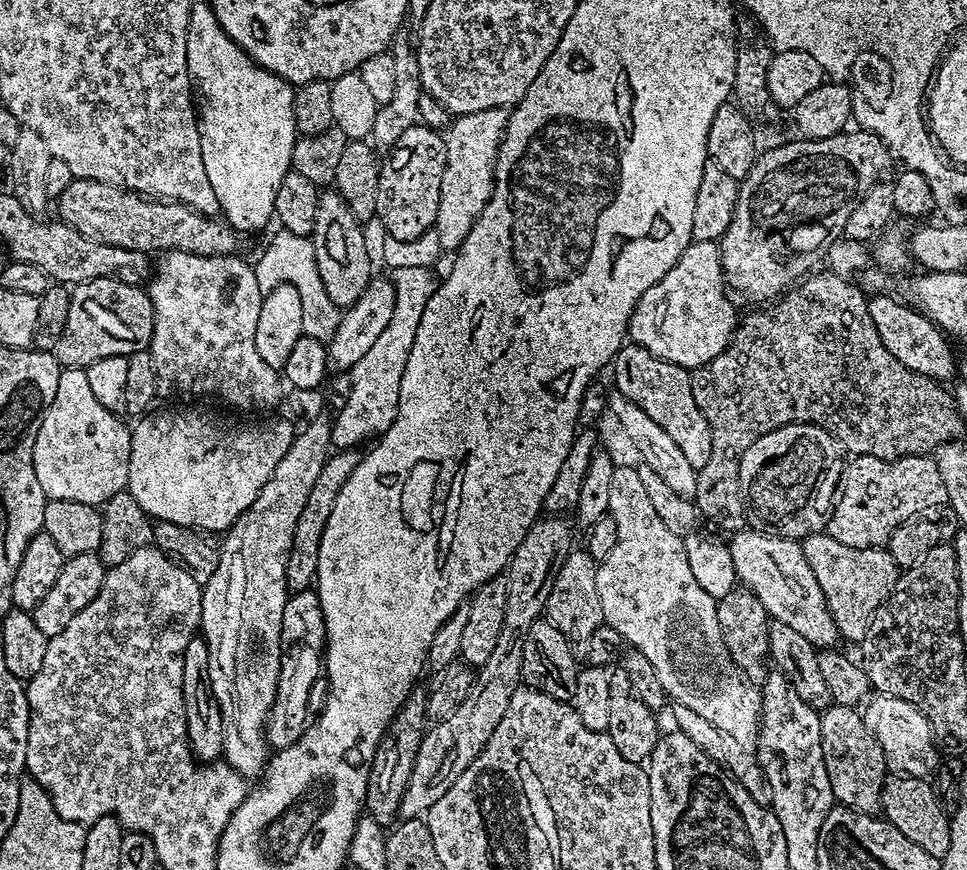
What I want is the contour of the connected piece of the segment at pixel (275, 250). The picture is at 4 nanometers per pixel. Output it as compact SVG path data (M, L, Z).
M276 230L272 236L272 241L268 244L268 250L261 254L260 261L255 261L256 277L258 286L262 290L272 290L285 280L288 284L293 284L295 295L302 298L304 303L304 330L303 335L313 336L320 341L327 341L324 332L331 336L335 333L332 324L339 325L341 320L341 309L330 302L330 294L326 294L326 286L318 274L318 262L316 261L316 251L311 239L307 236L299 236L293 232Z

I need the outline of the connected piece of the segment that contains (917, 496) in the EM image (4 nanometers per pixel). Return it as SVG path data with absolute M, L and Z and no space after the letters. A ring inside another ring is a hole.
M856 456L853 461L842 477L842 487L826 529L828 535L845 546L879 548L887 545L887 540L891 541L911 516L937 499L938 477L932 470L916 472L916 467L922 464L919 456L903 456L901 460Z

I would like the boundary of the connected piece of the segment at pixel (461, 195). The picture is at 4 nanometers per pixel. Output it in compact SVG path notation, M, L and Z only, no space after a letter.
M491 108L474 114L455 117L452 133L447 133L448 166L440 187L440 209L436 215L434 232L440 235L444 248L459 249L472 222L491 199L494 183L494 163L499 151L500 139L508 124L508 108Z

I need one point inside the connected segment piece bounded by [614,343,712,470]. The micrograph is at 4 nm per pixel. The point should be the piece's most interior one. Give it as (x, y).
(666, 391)

